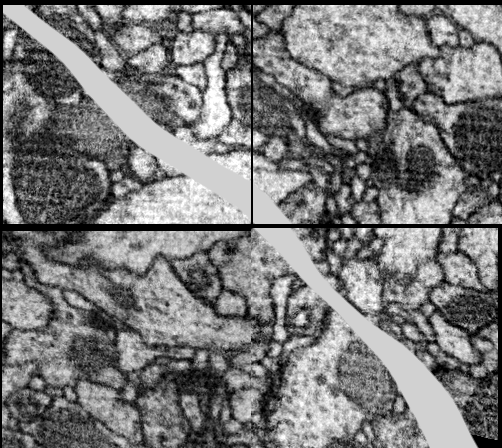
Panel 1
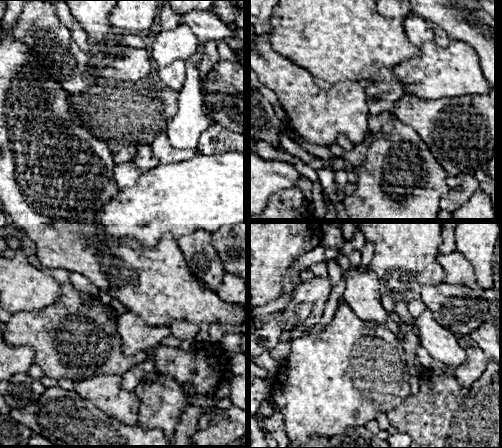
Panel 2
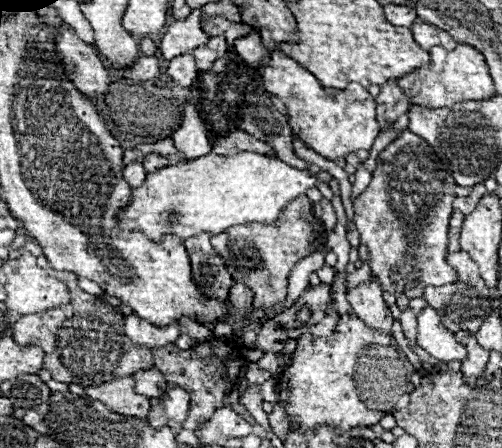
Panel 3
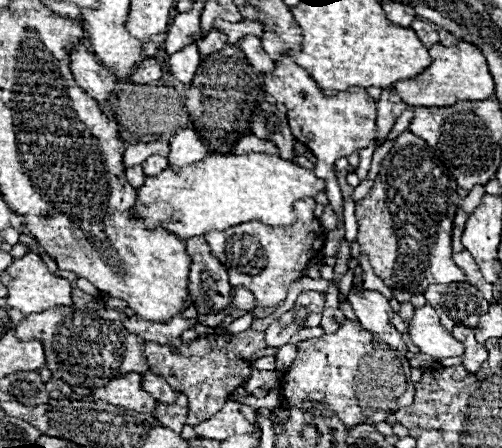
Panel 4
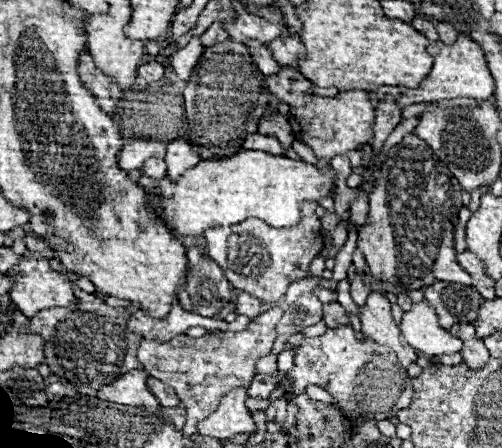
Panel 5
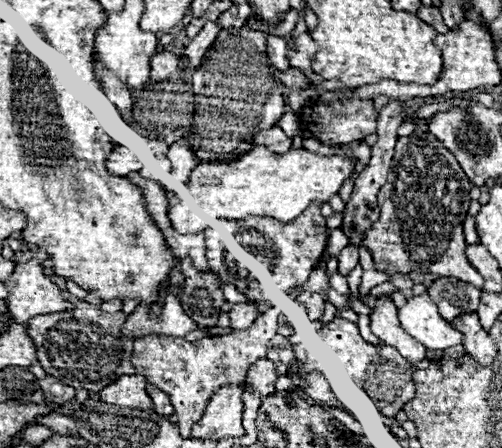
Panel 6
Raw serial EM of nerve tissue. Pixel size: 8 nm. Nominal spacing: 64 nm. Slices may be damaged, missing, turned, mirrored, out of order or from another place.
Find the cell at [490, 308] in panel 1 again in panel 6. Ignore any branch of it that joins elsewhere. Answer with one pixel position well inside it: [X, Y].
[454, 297]

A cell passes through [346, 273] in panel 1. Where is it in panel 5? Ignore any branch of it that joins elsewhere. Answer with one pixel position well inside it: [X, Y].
[376, 320]

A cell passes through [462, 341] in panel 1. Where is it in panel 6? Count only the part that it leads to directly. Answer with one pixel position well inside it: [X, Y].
[420, 317]

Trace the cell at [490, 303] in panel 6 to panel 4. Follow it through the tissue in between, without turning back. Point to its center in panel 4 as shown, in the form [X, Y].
[493, 325]

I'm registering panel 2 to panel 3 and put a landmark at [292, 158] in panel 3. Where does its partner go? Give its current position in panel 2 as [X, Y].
[284, 151]

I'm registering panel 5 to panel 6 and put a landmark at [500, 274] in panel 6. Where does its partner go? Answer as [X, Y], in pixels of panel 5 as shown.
[495, 278]

